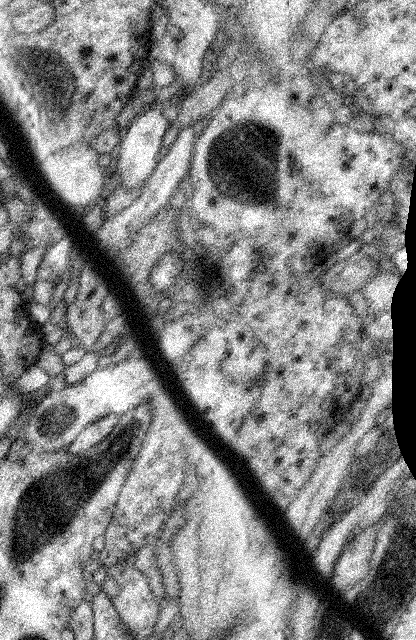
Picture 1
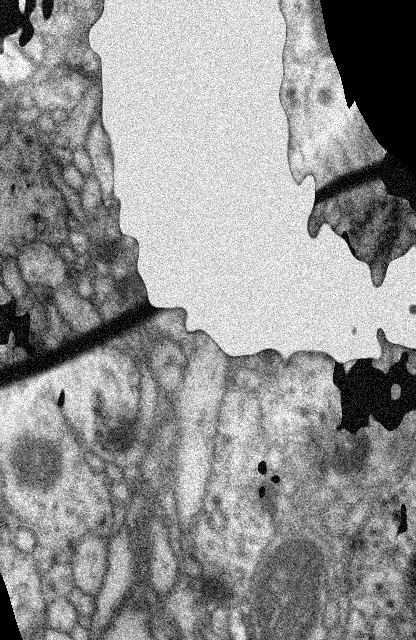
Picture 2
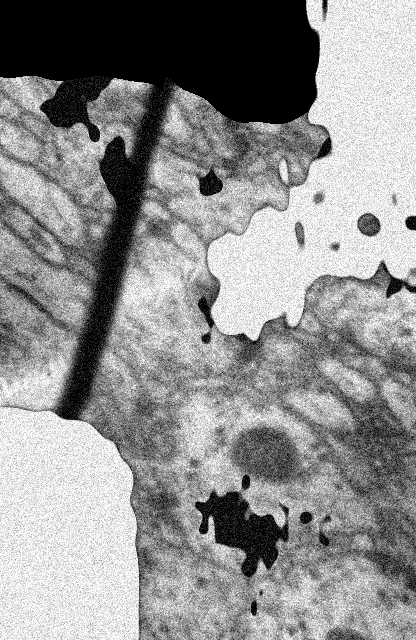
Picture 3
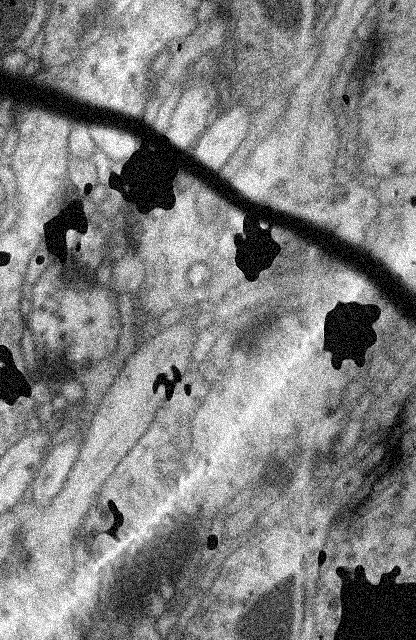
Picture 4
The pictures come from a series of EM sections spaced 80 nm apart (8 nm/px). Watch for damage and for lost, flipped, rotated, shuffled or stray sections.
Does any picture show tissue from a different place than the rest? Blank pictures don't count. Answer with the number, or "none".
none

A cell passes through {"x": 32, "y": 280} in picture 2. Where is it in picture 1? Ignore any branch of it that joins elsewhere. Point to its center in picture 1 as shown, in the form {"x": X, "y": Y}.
{"x": 74, "y": 176}

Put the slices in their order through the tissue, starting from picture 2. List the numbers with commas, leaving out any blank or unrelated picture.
2, 4, 3, 1

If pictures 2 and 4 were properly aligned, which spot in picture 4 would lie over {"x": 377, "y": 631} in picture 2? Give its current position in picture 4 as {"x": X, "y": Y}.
{"x": 221, "y": 632}

